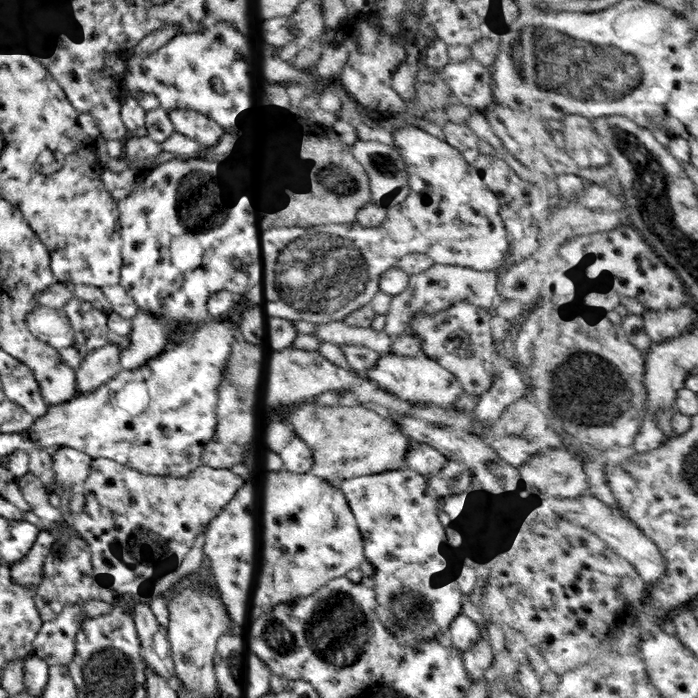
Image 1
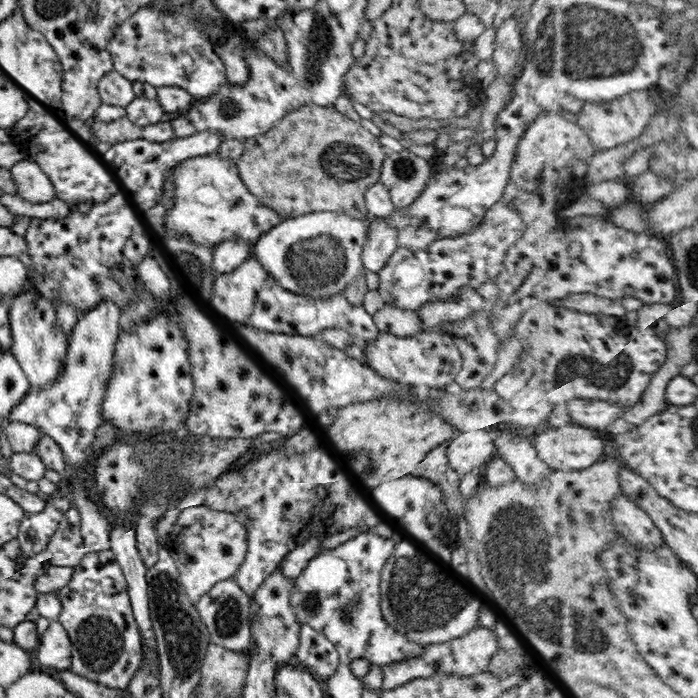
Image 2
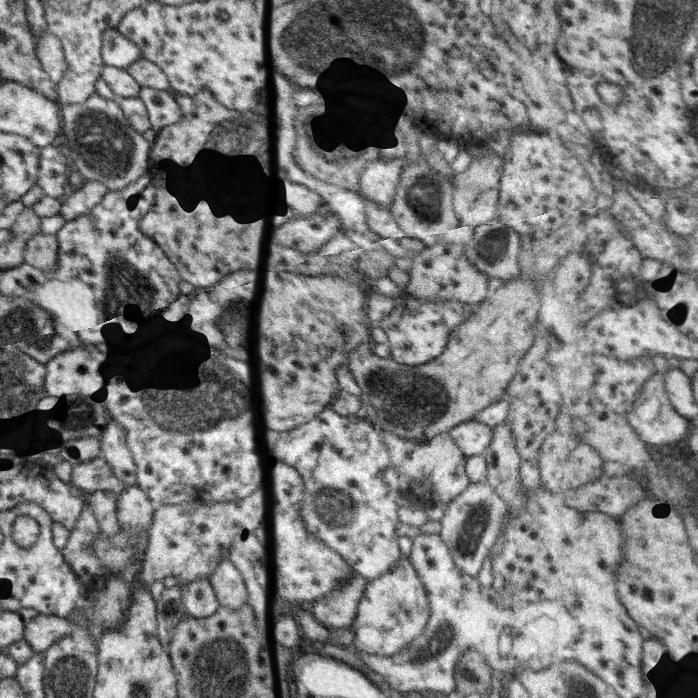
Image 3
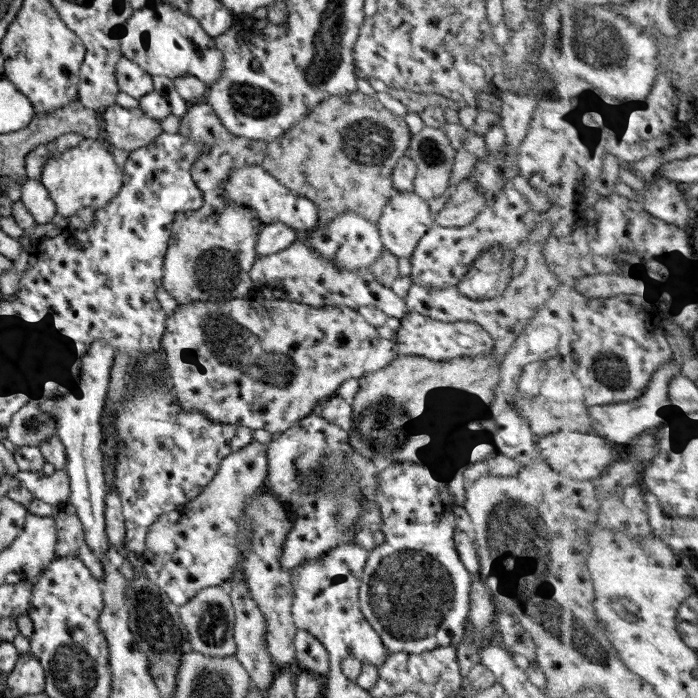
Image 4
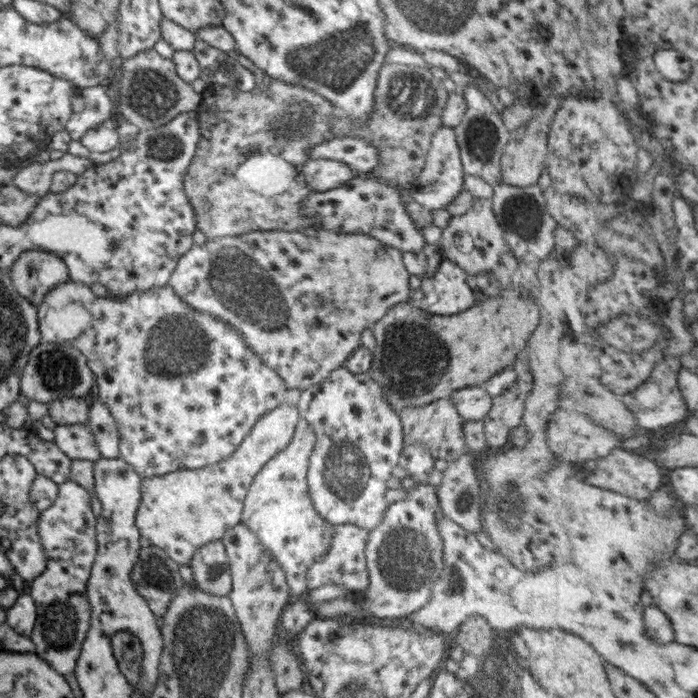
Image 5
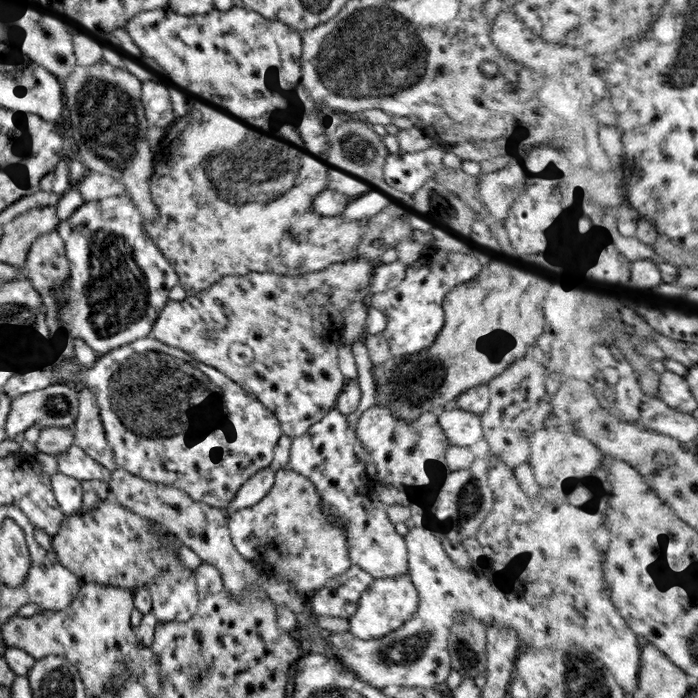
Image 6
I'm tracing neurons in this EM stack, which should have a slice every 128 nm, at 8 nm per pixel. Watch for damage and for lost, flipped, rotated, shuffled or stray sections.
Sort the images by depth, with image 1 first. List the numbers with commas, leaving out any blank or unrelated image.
1, 2, 4, 5, 3, 6

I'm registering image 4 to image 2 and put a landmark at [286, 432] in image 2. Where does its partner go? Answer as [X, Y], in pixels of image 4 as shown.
[274, 428]

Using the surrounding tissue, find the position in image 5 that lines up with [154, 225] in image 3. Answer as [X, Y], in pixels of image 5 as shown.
[183, 175]

